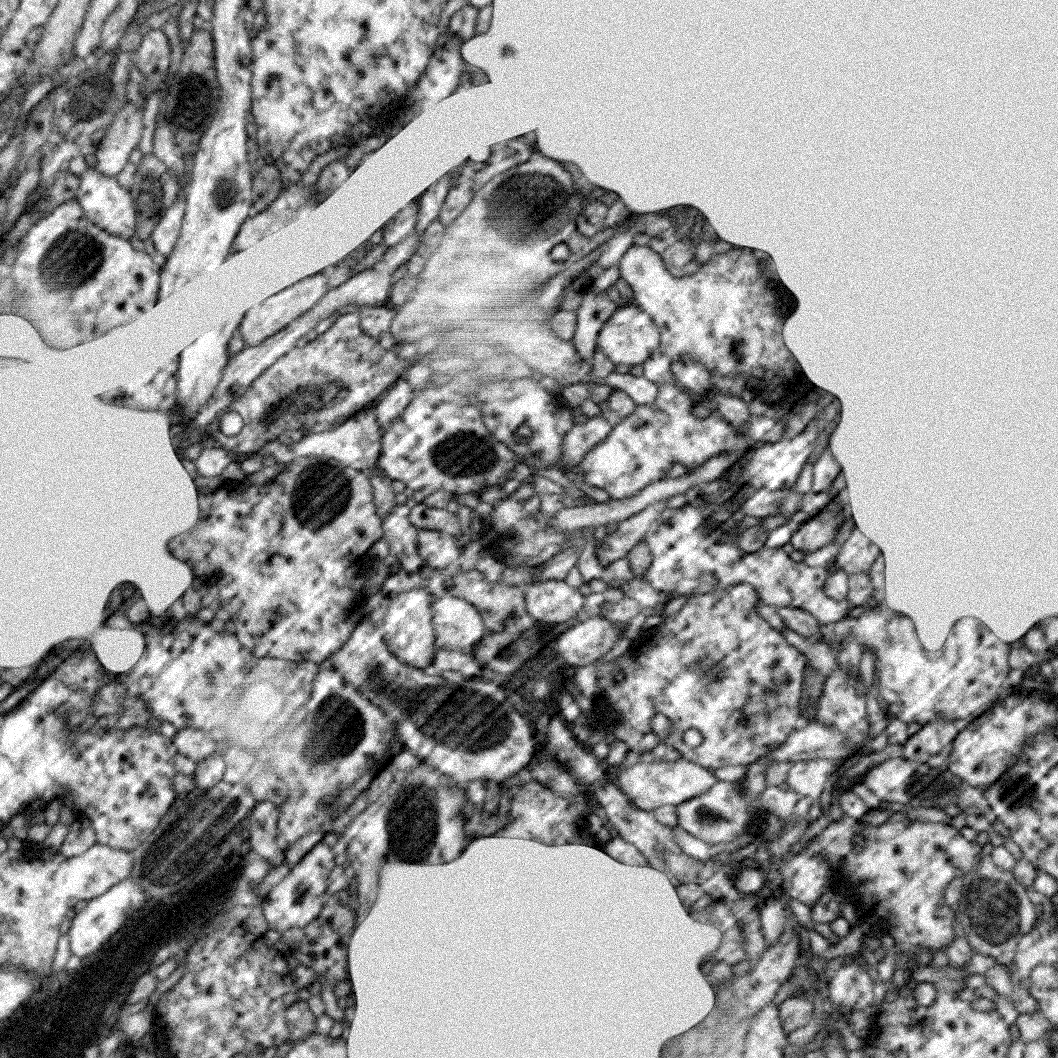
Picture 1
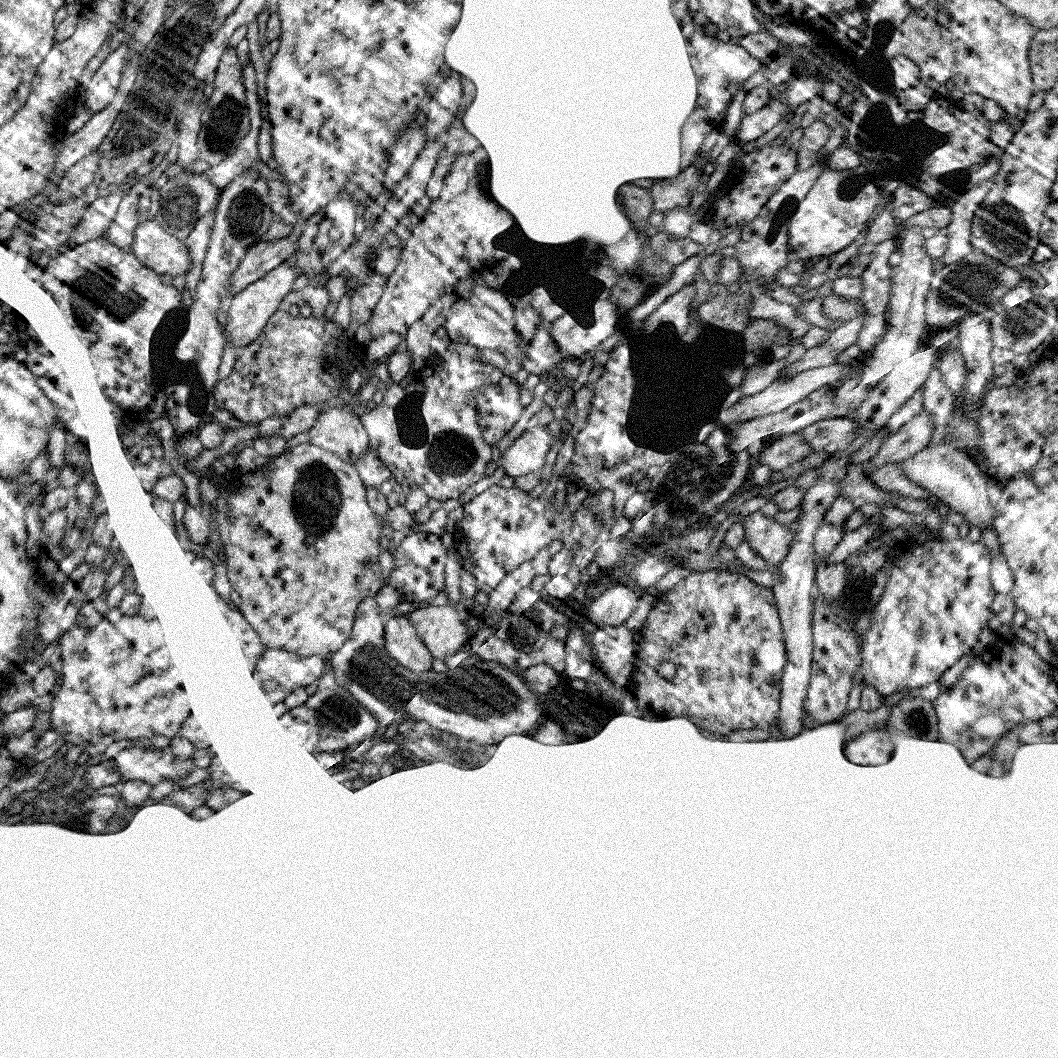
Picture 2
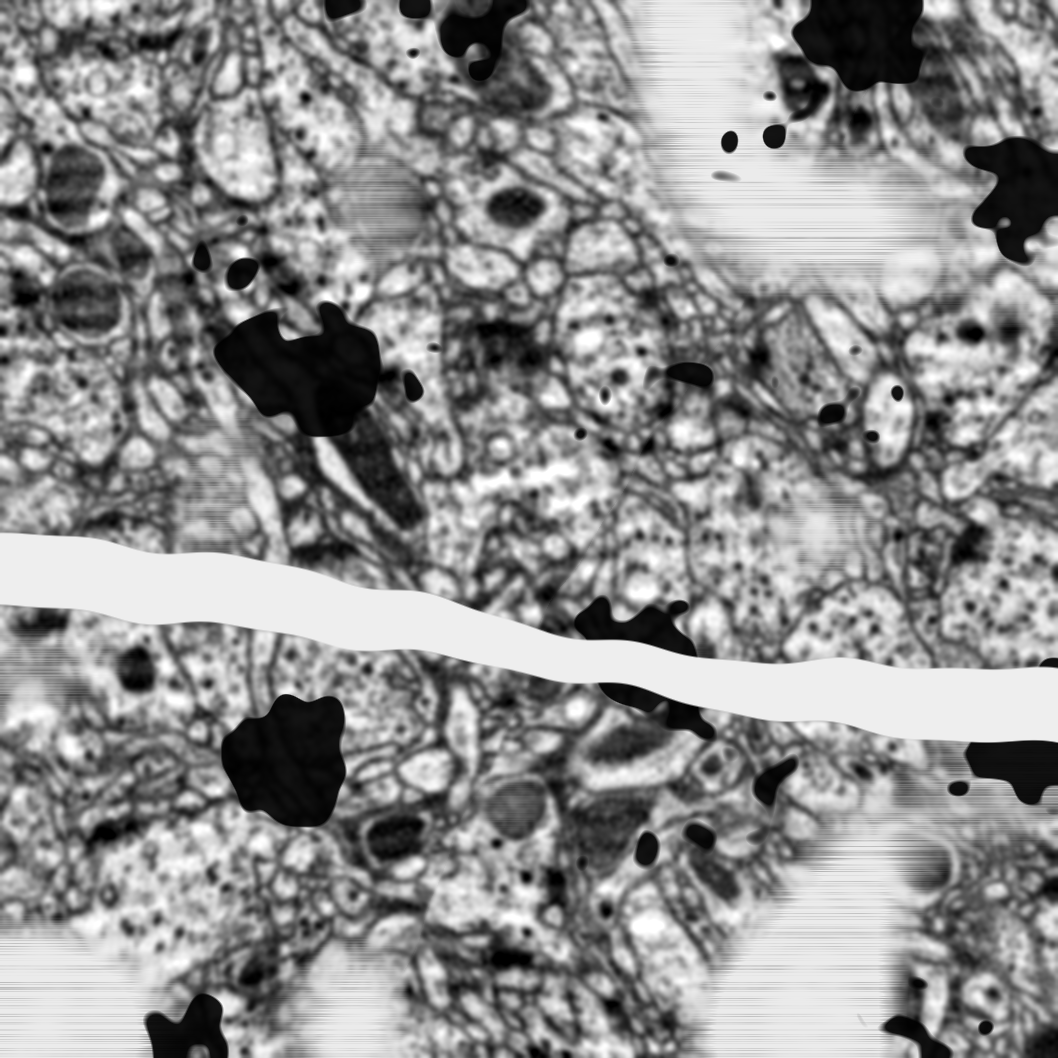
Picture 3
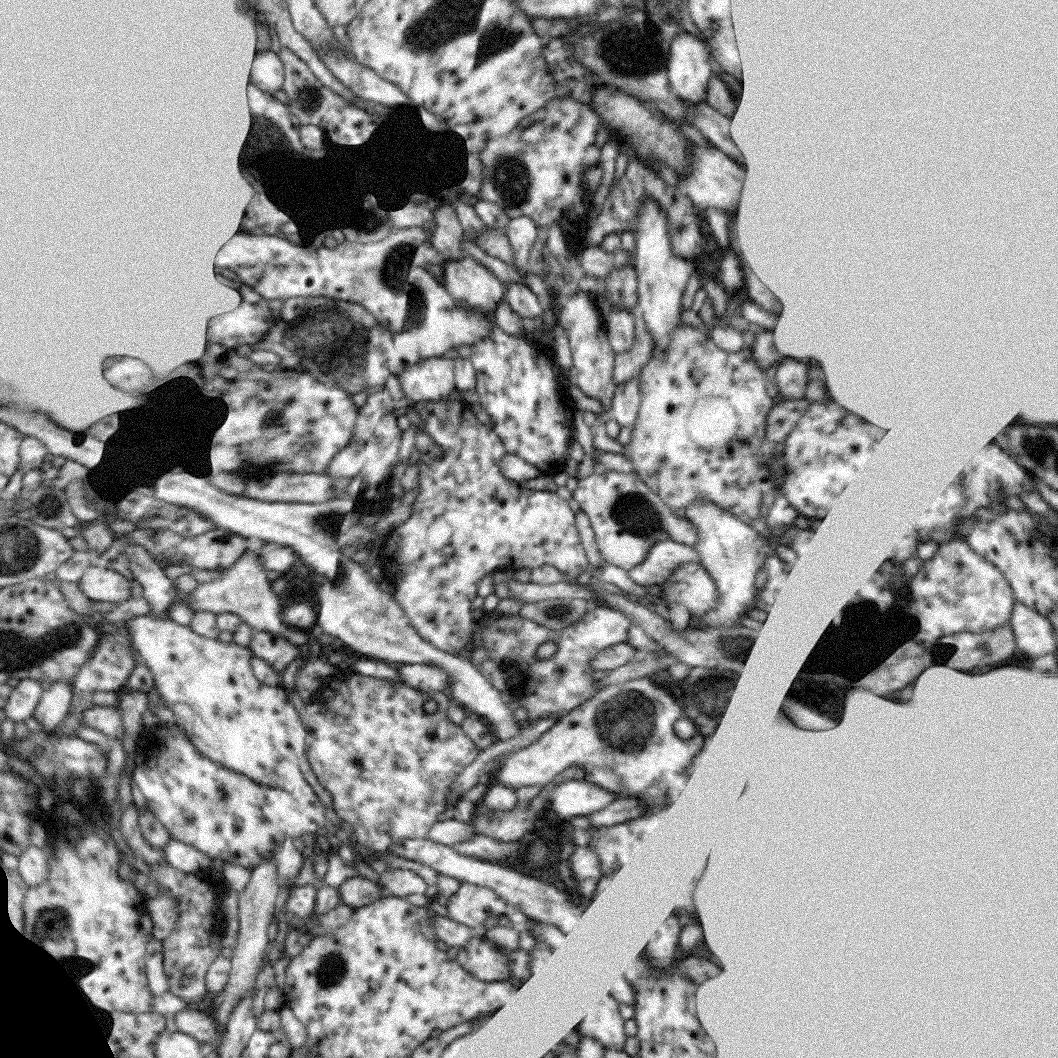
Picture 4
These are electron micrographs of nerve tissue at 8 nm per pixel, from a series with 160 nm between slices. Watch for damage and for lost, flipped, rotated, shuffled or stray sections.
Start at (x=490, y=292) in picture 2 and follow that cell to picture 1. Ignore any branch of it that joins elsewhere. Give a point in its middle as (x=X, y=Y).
(x=534, y=342)

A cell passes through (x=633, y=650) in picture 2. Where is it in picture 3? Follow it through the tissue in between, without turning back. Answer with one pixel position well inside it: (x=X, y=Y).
(x=573, y=481)

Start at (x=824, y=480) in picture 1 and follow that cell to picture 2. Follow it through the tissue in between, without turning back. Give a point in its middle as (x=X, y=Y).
(x=789, y=450)

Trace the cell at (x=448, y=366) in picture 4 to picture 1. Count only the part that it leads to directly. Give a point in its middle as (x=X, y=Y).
(x=629, y=337)

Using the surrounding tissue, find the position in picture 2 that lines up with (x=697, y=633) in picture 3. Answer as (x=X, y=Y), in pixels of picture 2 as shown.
(x=370, y=645)

